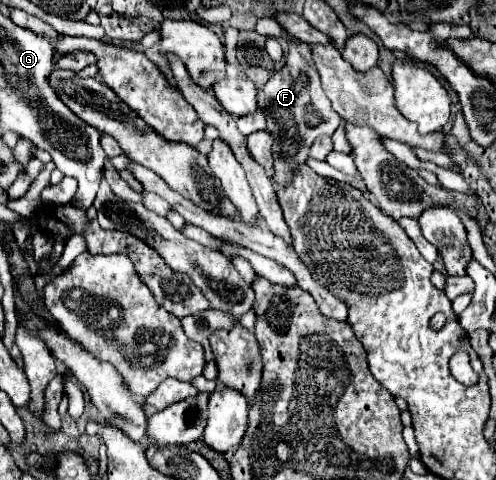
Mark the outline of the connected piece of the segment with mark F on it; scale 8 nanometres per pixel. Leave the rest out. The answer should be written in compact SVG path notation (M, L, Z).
M288 42L286 64L258 90L258 106L262 106L268 130L274 136L274 178L280 184L288 184L292 172L304 164L316 136L332 136L342 124L342 118L332 110L320 86L320 74L316 74L316 66L312 66L312 50L306 42Z

